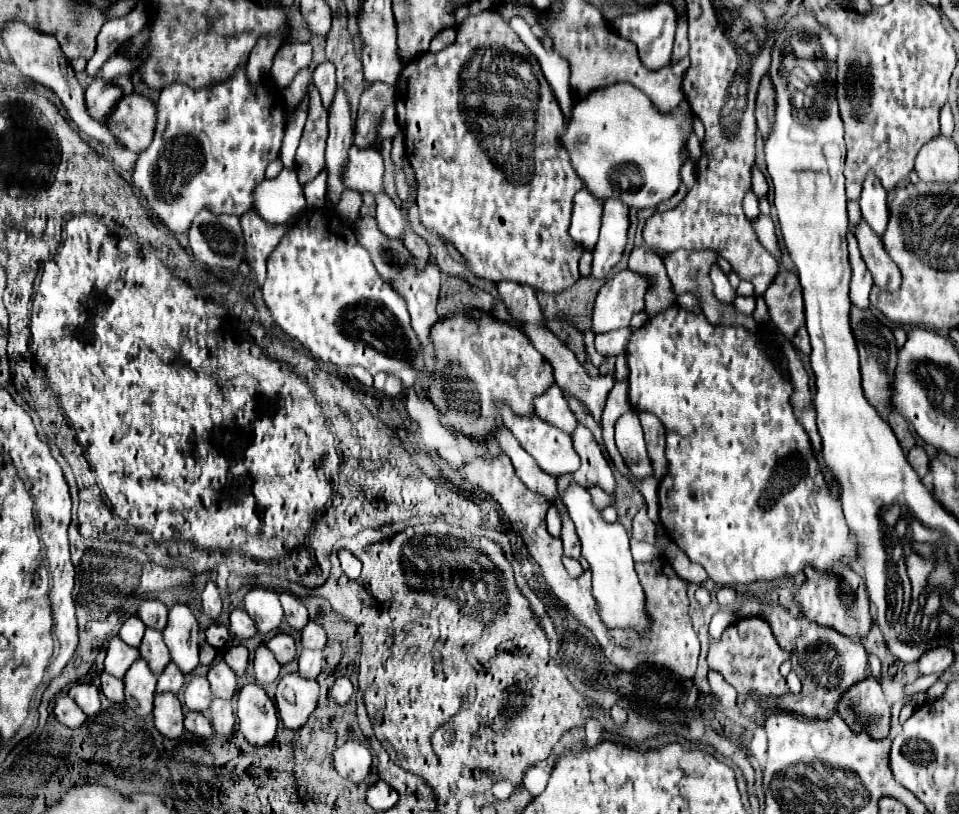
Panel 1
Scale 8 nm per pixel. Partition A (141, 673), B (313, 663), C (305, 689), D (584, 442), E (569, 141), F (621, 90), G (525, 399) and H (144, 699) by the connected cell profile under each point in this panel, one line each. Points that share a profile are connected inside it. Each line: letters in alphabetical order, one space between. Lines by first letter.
A H
B
C
D
E F
G

